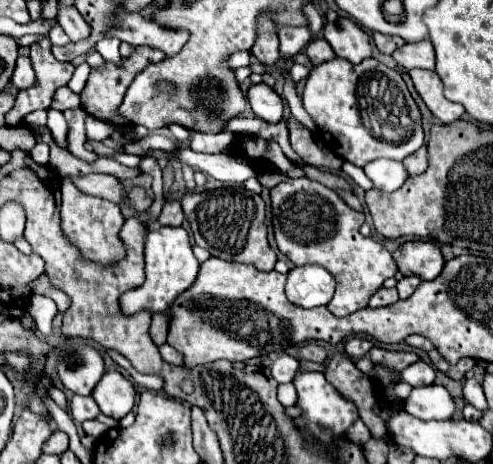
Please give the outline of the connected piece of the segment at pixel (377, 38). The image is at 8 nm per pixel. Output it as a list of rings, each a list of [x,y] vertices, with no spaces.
[[[374,33],[374,43],[386,55],[392,55],[398,47],[404,45],[404,41],[400,37],[390,37],[390,35],[382,35],[382,33]]]

